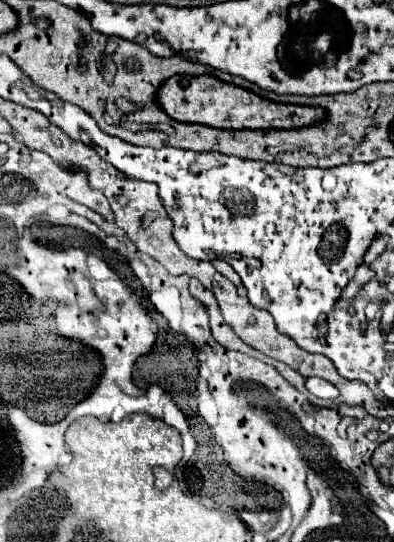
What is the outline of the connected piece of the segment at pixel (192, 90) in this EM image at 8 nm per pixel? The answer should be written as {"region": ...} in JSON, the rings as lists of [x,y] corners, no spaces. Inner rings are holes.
{"region":[[[172,76],[158,88],[158,106],[178,122],[194,122],[212,128],[302,128],[308,124],[316,124],[324,120],[322,108],[312,106],[294,106],[294,104],[278,104],[266,98],[256,96],[250,90],[244,90],[234,84],[226,84],[214,76]]]}

